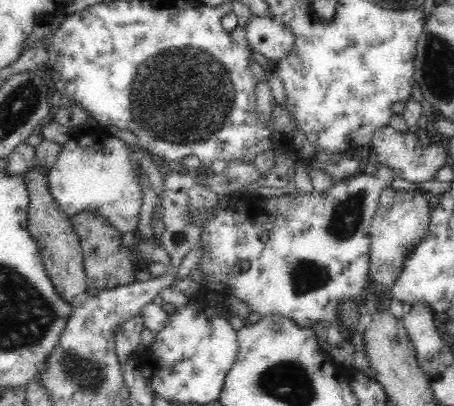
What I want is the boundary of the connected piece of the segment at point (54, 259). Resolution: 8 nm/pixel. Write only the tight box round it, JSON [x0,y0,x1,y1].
[22,162,89,304]

